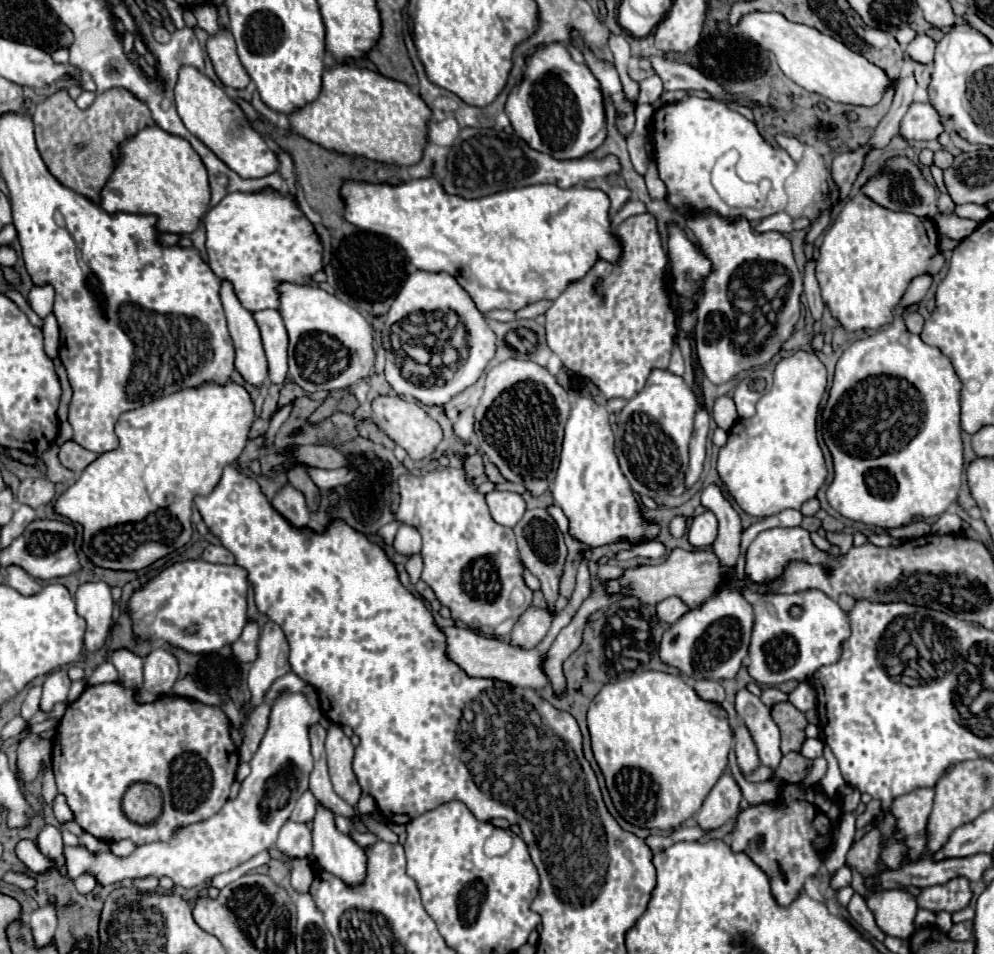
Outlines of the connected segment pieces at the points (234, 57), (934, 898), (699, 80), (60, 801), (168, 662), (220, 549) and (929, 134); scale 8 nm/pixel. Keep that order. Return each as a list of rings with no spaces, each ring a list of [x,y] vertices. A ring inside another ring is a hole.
[[[220,28],[218,34],[212,34],[206,42],[206,54],[216,70],[216,76],[222,80],[224,86],[230,88],[246,88],[250,82],[250,76],[246,74],[238,52],[236,44],[232,38],[232,32],[228,28]]]
[[[956,876],[948,880],[946,884],[938,886],[926,886],[920,888],[918,894],[918,908],[926,908],[930,912],[946,910],[950,914],[966,908],[972,900],[972,888],[970,880],[964,876]]]
[[[648,56],[648,60],[650,60],[652,68],[656,70],[656,74],[662,78],[664,90],[686,90],[686,92],[704,90],[712,96],[730,96],[714,80],[702,76],[690,64],[668,60],[662,56]]]
[[[56,794],[56,798],[52,800],[52,812],[54,812],[54,816],[56,816],[58,822],[68,822],[68,820],[74,818],[74,814],[68,808],[66,798],[62,798],[62,794]]]
[[[154,648],[144,658],[144,688],[152,694],[168,694],[178,680],[178,662],[168,648]]]
[[[208,544],[202,552],[202,560],[206,562],[212,562],[212,564],[234,564],[234,556],[232,552],[228,552],[224,546],[214,546],[214,544]]]
[[[910,104],[900,122],[900,136],[904,140],[936,140],[942,130],[940,116],[930,104]]]

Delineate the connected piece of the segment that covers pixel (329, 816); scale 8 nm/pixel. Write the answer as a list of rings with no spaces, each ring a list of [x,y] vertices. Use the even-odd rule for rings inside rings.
[[[318,806],[316,818],[312,822],[312,838],[314,838],[314,850],[312,850],[310,858],[316,862],[316,866],[320,870],[334,874],[336,878],[340,878],[342,882],[346,882],[352,888],[358,888],[364,882],[364,878],[366,878],[366,852],[364,852],[364,848],[360,848],[352,838],[342,834],[334,826],[334,814],[322,806]]]

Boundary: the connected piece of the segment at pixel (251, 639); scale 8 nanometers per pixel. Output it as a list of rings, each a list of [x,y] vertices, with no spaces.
[[[248,622],[242,636],[232,644],[232,652],[240,662],[254,662],[258,656],[258,624]]]

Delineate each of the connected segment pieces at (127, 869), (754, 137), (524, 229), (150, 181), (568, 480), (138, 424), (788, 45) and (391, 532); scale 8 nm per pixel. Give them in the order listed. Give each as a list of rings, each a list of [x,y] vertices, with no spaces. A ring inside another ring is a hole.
[[[288,690],[278,694],[272,702],[268,730],[256,754],[248,762],[250,774],[242,780],[236,798],[230,798],[208,820],[174,830],[170,840],[144,844],[128,858],[118,858],[112,852],[92,854],[86,848],[66,846],[64,854],[68,864],[68,878],[74,880],[76,876],[90,872],[96,876],[98,884],[108,886],[122,880],[168,876],[182,888],[194,888],[220,872],[228,872],[240,866],[242,862],[254,858],[258,852],[272,848],[280,828],[292,814],[294,804],[308,790],[308,776],[314,766],[308,730],[310,726],[318,724],[320,716],[320,710],[312,708],[304,694],[294,694]]]
[[[688,96],[683,100],[666,104],[652,116],[652,138],[656,146],[656,164],[660,170],[660,178],[668,186],[668,202],[674,204],[682,214],[690,206],[698,206],[698,210],[716,212],[726,218],[746,216],[748,220],[762,220],[776,212],[784,212],[786,196],[784,182],[796,170],[794,160],[780,148],[772,148],[758,132],[754,122],[742,116],[736,110],[714,100],[704,100],[698,96]],[[730,152],[738,152],[736,174],[746,182],[756,182],[760,178],[768,178],[772,182],[772,190],[766,196],[764,210],[738,210],[724,204],[710,182],[710,172],[714,162]]]
[[[414,178],[398,184],[370,184],[344,180],[340,186],[344,202],[344,220],[360,230],[388,236],[406,252],[412,266],[428,272],[446,272],[470,294],[480,312],[506,308],[520,310],[538,300],[556,300],[558,294],[572,282],[582,278],[596,258],[616,262],[620,258],[618,238],[614,238],[608,208],[610,200],[602,190],[592,188],[558,188],[558,186],[524,186],[502,190],[482,198],[458,198],[446,194],[436,178]]]
[[[150,126],[136,136],[126,138],[118,146],[118,156],[120,160],[114,164],[114,172],[100,190],[98,206],[102,210],[108,214],[154,214],[158,232],[190,234],[196,230],[208,210],[210,186],[202,160],[184,138],[166,134],[158,126]]]
[[[578,396],[570,410],[552,496],[554,504],[560,506],[570,520],[570,534],[586,546],[612,544],[622,538],[640,542],[642,538],[654,538],[660,530],[656,524],[642,520],[638,502],[614,454],[614,434],[608,424],[608,412],[590,396]]]
[[[202,382],[202,386],[194,386],[190,390],[178,390],[174,394],[168,394],[168,396],[162,396],[162,398],[156,398],[136,410],[130,410],[130,412],[124,412],[120,418],[118,418],[118,424],[116,428],[120,428],[120,446],[112,452],[106,452],[106,454],[100,454],[84,472],[82,476],[76,480],[74,486],[70,486],[58,500],[56,500],[56,512],[66,516],[68,520],[72,522],[78,522],[84,526],[84,554],[96,564],[96,566],[104,566],[104,568],[112,568],[112,570],[140,570],[140,568],[146,568],[150,566],[154,560],[182,548],[190,536],[192,536],[192,500],[194,496],[198,494],[210,494],[214,490],[214,486],[218,484],[220,476],[222,476],[222,468],[228,466],[228,464],[234,464],[238,460],[238,456],[242,454],[246,442],[248,442],[248,430],[254,422],[254,402],[252,402],[252,396],[250,392],[236,384],[236,382],[226,382],[226,384],[216,384],[216,382]]]
[[[750,12],[744,14],[736,26],[732,26],[726,20],[718,22],[716,28],[720,32],[730,32],[738,36],[746,36],[752,42],[756,42],[760,48],[770,50],[782,72],[792,78],[798,86],[806,88],[808,92],[820,94],[824,98],[830,98],[834,102],[842,104],[854,104],[854,106],[874,106],[884,96],[886,88],[890,86],[888,76],[878,66],[870,64],[860,54],[846,48],[842,42],[798,22],[786,20],[778,12]]]
[[[394,519],[392,522],[383,526],[378,532],[378,536],[381,537],[385,545],[392,545],[398,526],[402,525],[400,521]]]

